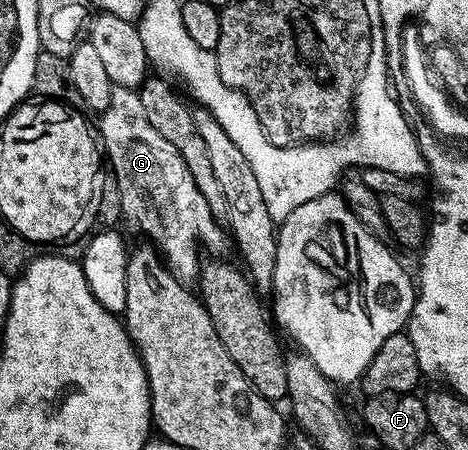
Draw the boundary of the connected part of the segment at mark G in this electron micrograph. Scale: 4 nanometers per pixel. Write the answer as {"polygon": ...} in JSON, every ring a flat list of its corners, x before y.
{"polygon":[[113,87,109,106,99,120,98,136,110,165,111,179,112,176,116,179,113,181,120,195,123,219,137,224,153,240,149,241,158,249,177,280,195,281,202,263,196,239,205,236,208,240,216,240,220,236,220,228,190,170,186,170,182,154,178,154,178,150,174,150,174,146,170,146,170,142,166,142,150,122,146,122,139,91]]}

